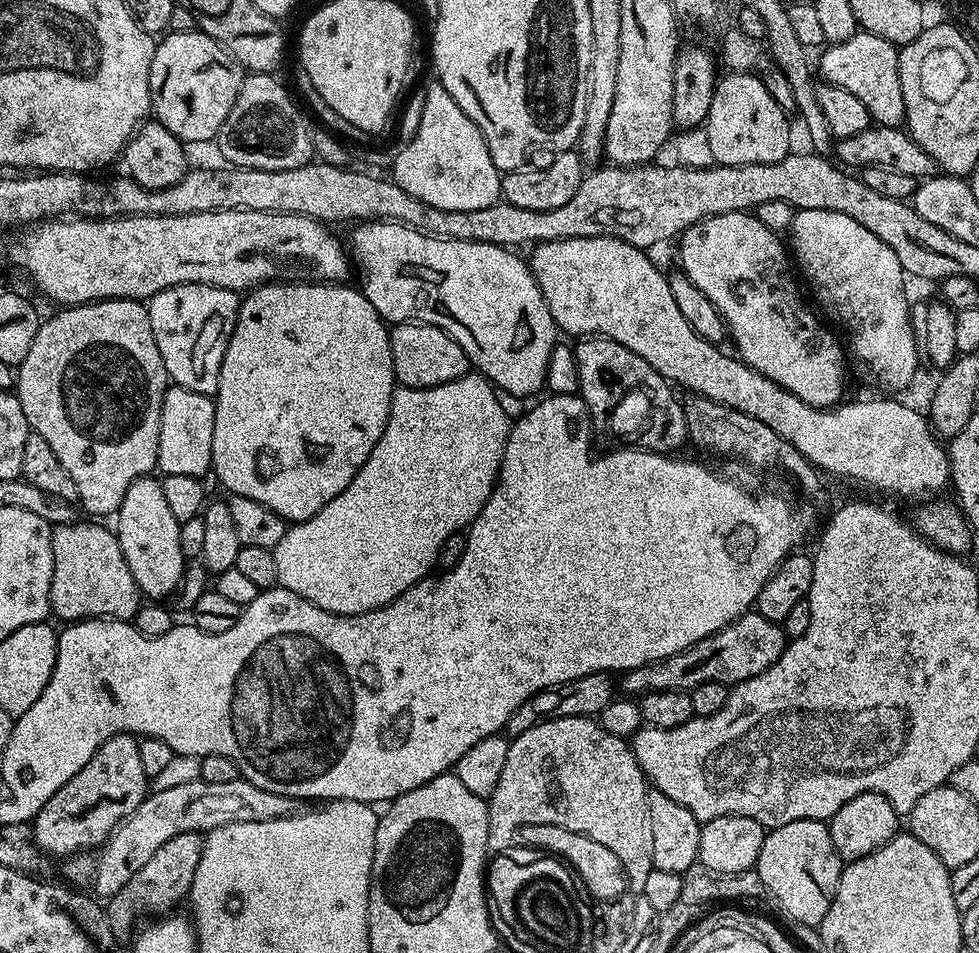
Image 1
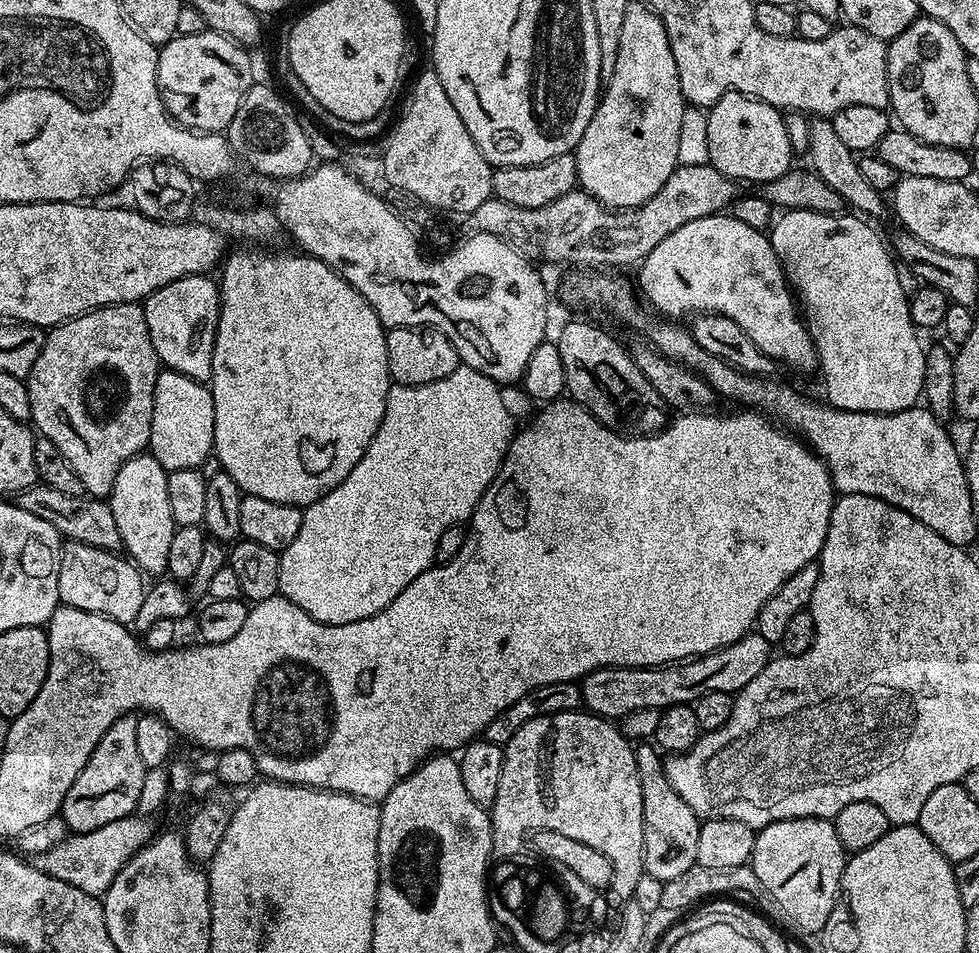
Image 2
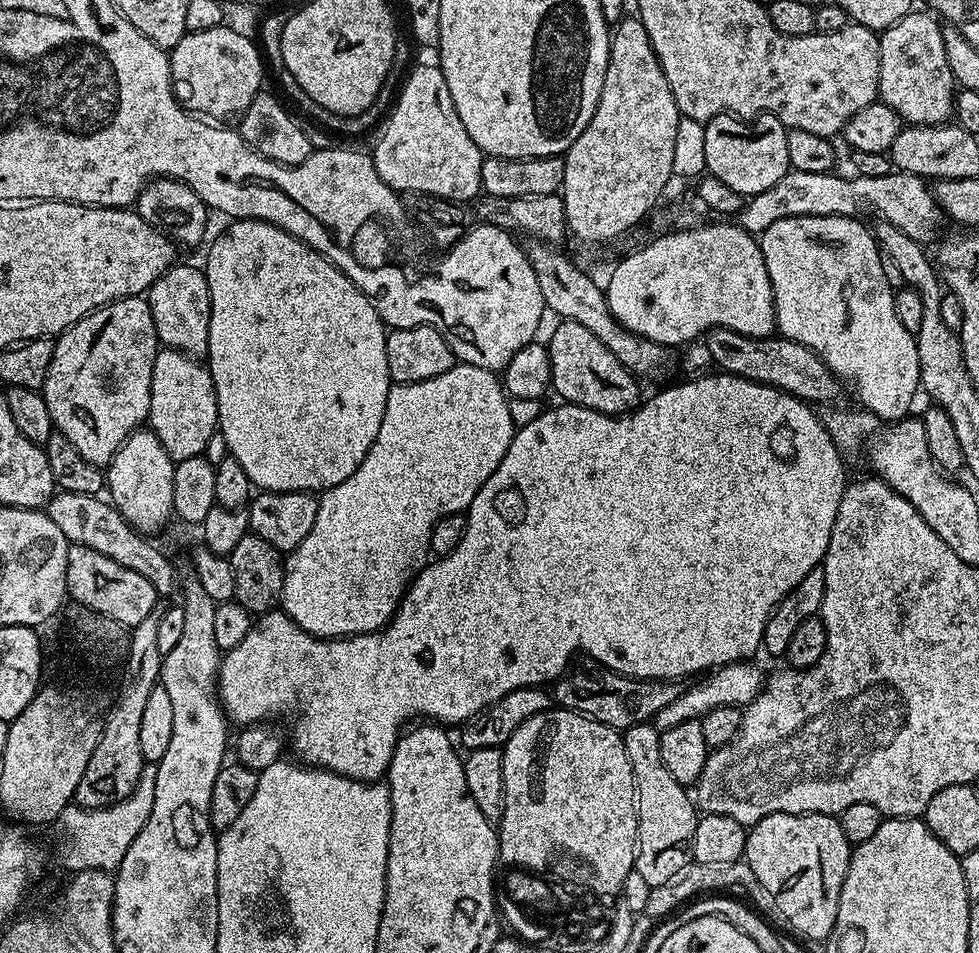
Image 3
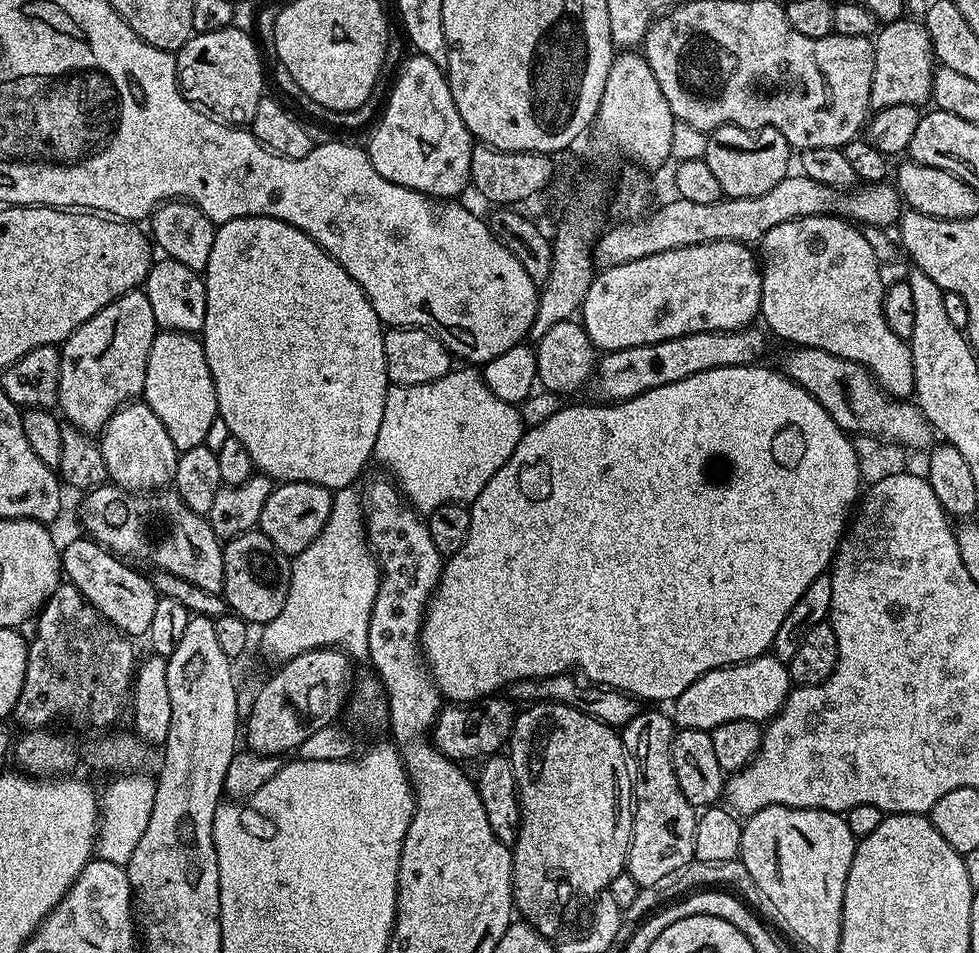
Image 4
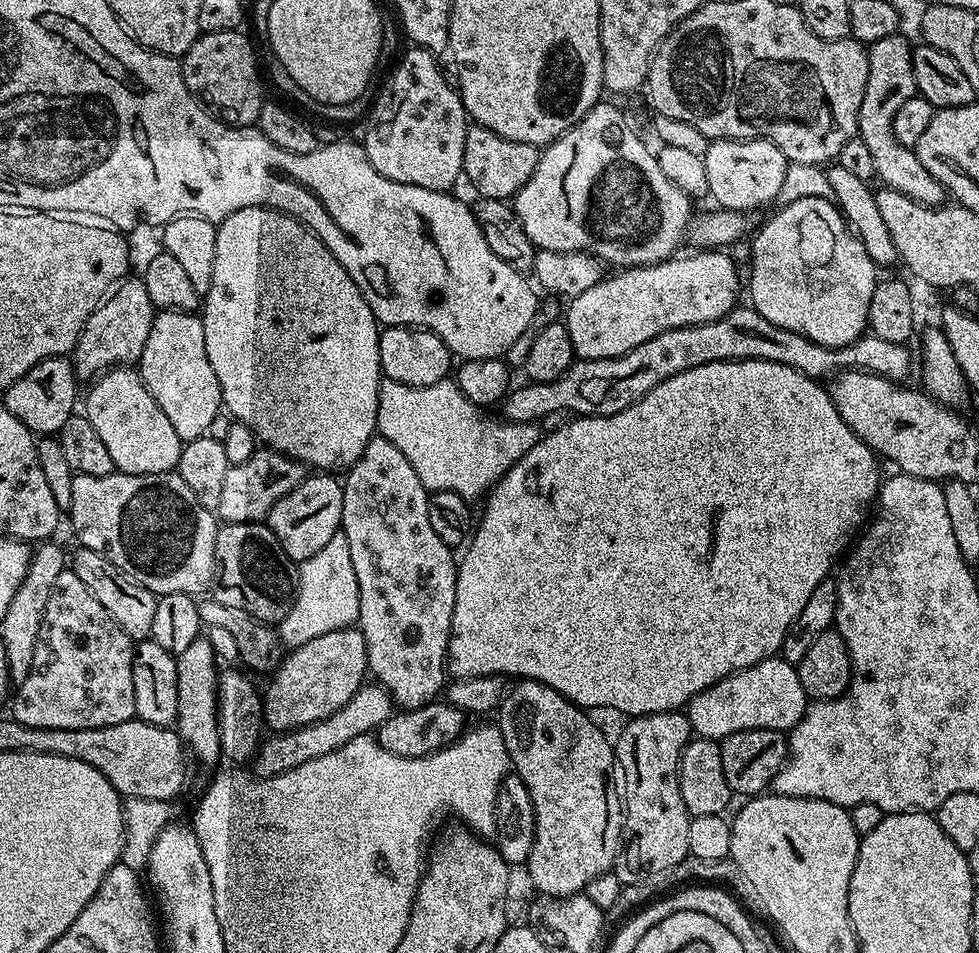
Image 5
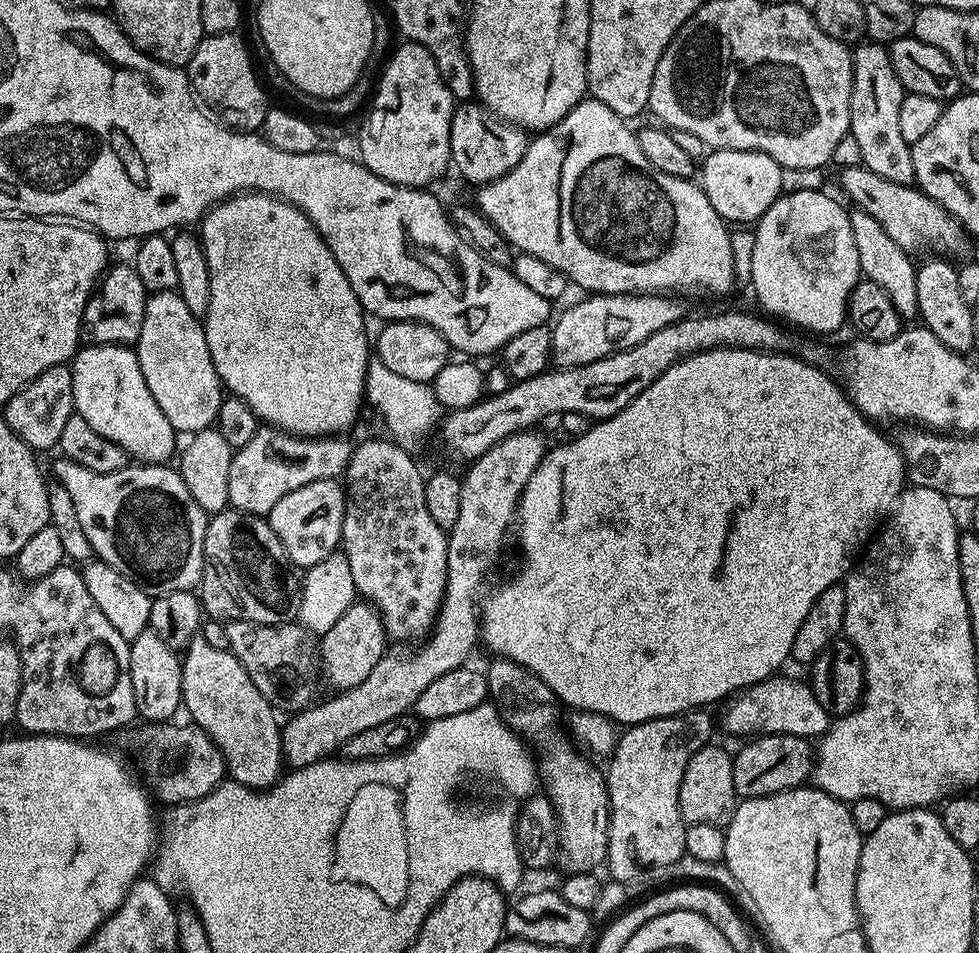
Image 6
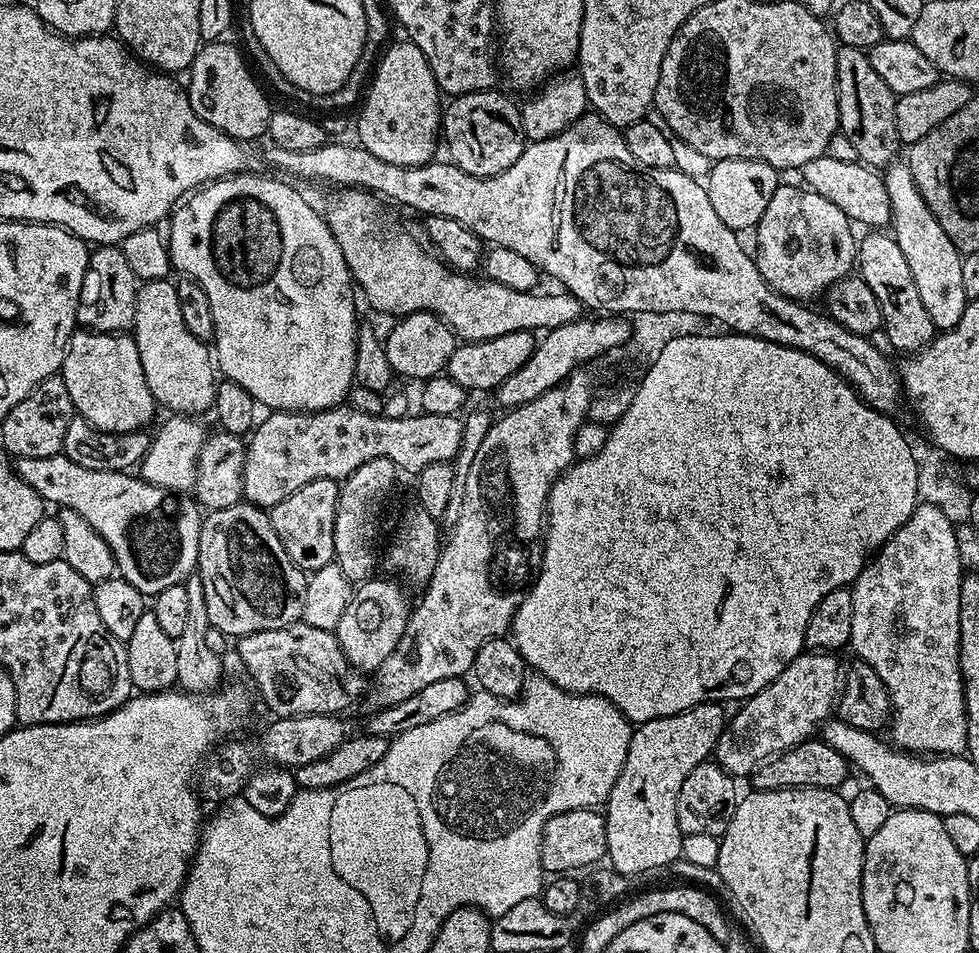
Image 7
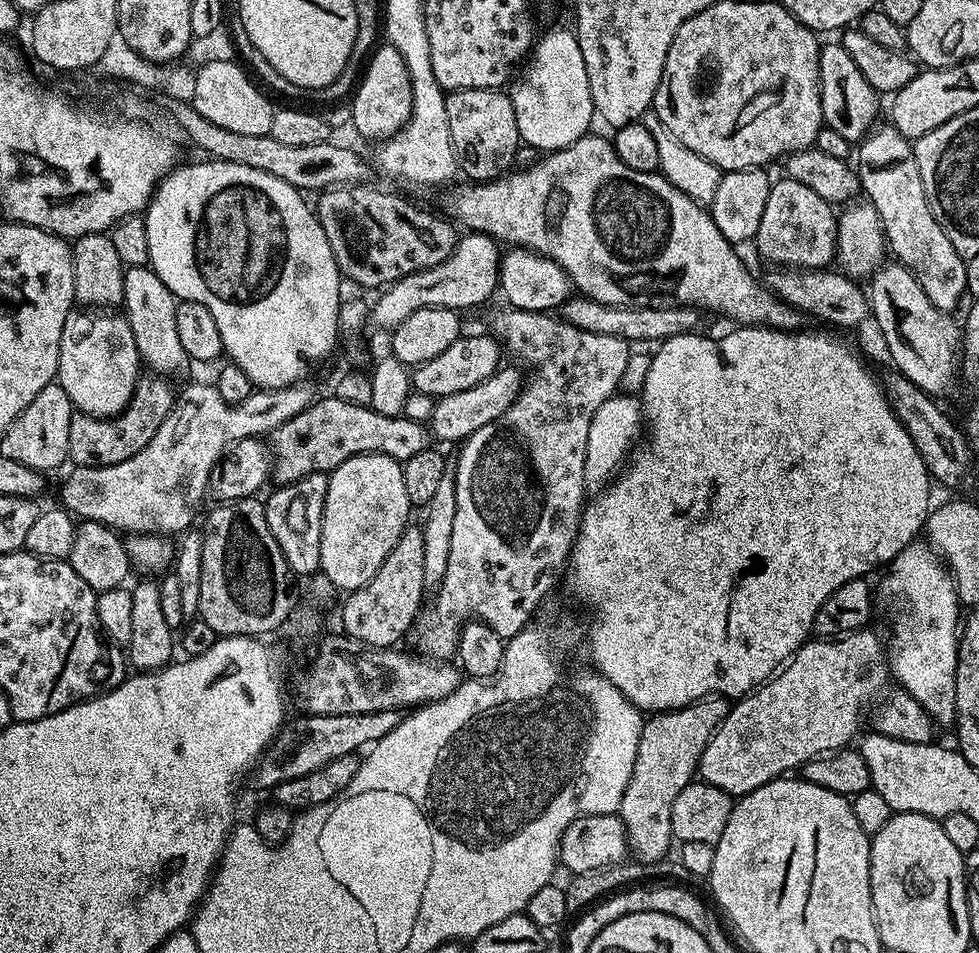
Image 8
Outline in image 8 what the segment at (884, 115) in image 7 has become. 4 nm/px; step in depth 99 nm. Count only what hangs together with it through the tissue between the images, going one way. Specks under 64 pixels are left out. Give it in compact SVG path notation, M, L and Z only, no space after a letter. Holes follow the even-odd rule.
M825 43L821 47L818 78L826 127L830 130L838 130L838 134L842 134L842 138L846 138L849 142L863 140L877 123L876 115L880 112L881 97L872 89L870 82L866 82L866 77L862 75L862 70L858 70L854 58L846 54L843 43Z

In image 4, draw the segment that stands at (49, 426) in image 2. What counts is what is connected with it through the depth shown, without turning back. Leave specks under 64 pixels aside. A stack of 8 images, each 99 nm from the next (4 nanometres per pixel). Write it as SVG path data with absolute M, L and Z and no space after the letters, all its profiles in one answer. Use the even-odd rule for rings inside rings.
M142 290L122 294L59 345L58 408L63 419L89 434L103 433L108 419L144 391L146 362L158 329L150 298Z

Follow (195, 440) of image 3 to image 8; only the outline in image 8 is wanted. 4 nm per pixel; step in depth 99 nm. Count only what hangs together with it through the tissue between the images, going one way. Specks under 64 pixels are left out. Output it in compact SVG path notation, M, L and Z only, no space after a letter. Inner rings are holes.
M151 266L128 268L125 271L123 315L130 322L130 330L134 330L134 342L138 346L143 367L165 378L172 378L175 372L182 371L190 364L178 338L174 318L177 303L176 295L168 289L166 282L162 282L162 278L158 278L158 274L154 274Z

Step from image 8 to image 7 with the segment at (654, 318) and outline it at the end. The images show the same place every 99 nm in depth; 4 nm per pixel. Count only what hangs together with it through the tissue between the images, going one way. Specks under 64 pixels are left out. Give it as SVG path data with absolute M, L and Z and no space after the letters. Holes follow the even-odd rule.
M341 187L332 196L328 204L326 219L328 228L334 234L338 246L344 255L348 272L355 287L364 291L364 296L380 312L389 312L392 318L408 316L411 312L432 312L440 316L452 327L457 341L489 340L514 330L539 333L541 330L566 326L581 319L586 309L577 296L566 290L556 290L553 296L540 296L536 292L510 290L498 282L489 280L480 274L465 274L453 271L439 255L433 254L412 232L407 232L386 209L385 205L373 193L358 188Z

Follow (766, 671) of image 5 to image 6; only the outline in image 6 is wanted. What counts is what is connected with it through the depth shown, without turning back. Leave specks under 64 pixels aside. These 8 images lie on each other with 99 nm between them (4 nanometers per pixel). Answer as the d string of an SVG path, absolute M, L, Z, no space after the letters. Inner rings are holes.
M777 674L758 682L754 686L731 697L723 705L724 728L732 736L752 738L757 734L771 734L781 732L791 736L805 738L819 738L828 729L830 717L826 710L814 698L811 687L792 676Z

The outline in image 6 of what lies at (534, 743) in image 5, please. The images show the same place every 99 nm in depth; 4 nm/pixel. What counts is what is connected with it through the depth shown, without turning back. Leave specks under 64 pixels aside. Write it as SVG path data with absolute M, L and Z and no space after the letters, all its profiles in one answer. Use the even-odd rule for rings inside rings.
M496 658L491 661L493 664L486 668L488 678L488 695L494 701L496 708L500 712L500 717L506 722L506 726L511 732L525 741L540 744L540 756L538 752L538 776L542 781L543 791L546 793L549 802L556 811L556 821L560 823L560 847L558 849L558 864L565 869L565 873L591 872L599 869L605 863L608 855L608 823L610 822L610 810L608 809L608 781L605 773L600 772L591 764L583 751L578 750L567 735L563 736L560 732L548 732L544 736L544 716L552 716L558 709L556 695L526 666L522 666L513 660Z

